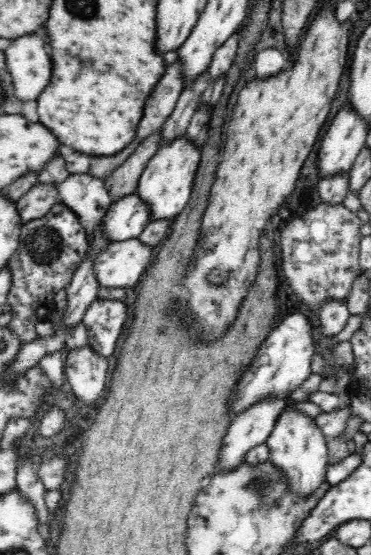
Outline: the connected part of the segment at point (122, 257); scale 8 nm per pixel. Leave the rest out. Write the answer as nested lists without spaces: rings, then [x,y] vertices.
[[[138,239],[108,243],[92,262],[92,273],[98,288],[137,288],[150,264],[152,249]]]

